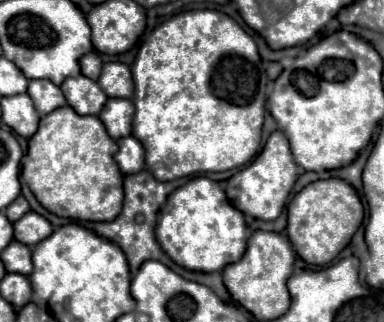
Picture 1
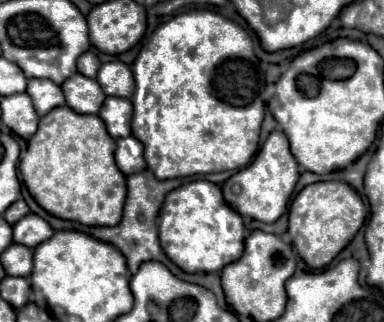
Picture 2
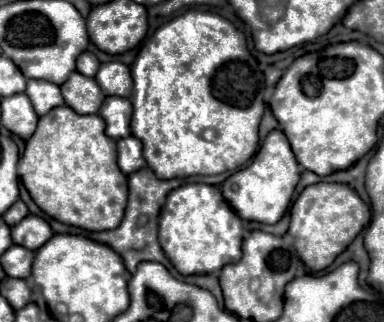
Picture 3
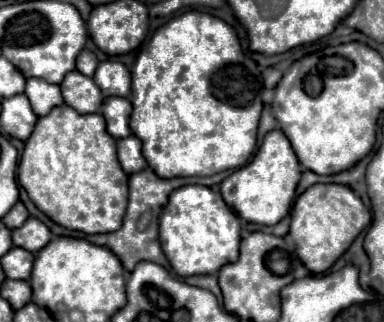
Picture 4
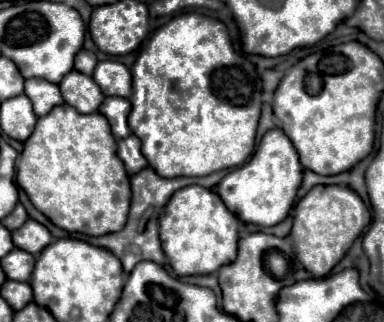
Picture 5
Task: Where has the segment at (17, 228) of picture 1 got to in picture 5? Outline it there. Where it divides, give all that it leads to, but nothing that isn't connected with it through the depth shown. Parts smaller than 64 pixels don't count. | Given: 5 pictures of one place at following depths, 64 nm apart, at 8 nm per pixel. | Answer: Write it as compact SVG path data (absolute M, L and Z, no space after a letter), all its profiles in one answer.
M28 220L22 228L12 232L12 242L24 252L40 254L52 242L52 234L36 220Z

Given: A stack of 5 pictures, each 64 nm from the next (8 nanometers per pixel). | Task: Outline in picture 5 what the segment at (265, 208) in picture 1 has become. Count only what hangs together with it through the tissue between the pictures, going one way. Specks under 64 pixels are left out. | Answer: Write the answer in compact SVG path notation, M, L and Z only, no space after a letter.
M272 128L264 134L254 156L244 166L226 174L216 186L216 192L224 200L226 208L242 222L276 226L288 216L290 208L294 206L296 192L302 184L302 170L304 168L298 160L294 144L288 140L288 136L284 136L284 132L280 132L280 128Z

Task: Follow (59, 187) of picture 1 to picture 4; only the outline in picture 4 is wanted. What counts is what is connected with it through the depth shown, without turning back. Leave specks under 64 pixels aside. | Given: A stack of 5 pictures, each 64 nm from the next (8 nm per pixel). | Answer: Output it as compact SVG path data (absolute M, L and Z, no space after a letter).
M62 104L52 108L52 112L44 118L38 118L32 136L26 140L18 164L18 182L40 212L68 230L104 234L118 230L124 220L128 206L128 176L120 168L120 162L116 158L116 140L108 136L104 116L100 114L78 114L74 108Z

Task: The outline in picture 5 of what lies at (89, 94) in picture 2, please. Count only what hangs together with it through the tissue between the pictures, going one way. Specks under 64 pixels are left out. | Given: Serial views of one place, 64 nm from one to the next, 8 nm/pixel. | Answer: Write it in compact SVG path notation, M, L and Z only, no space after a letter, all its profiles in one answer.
M76 70L64 76L64 80L60 82L60 92L64 102L74 106L82 114L98 112L98 106L104 100L104 94L98 88L98 84L90 76L84 76L82 72Z

